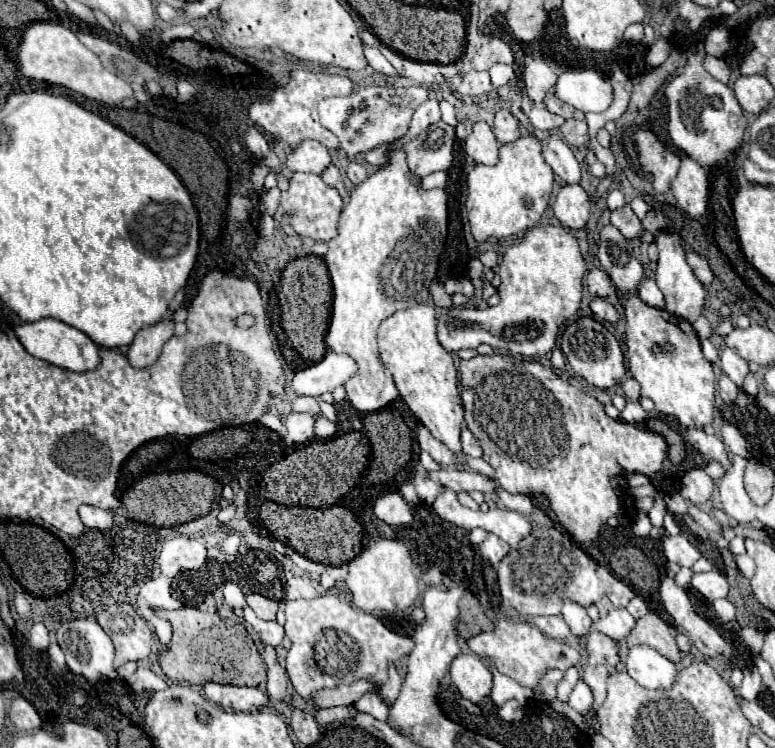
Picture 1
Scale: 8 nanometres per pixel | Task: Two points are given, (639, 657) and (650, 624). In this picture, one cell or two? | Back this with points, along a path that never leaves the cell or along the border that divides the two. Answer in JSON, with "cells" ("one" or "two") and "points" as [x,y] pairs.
{"cells":"two","points":[[627,648],[650,647],[659,652],[664,658],[668,658],[668,660],[680,665]]}

